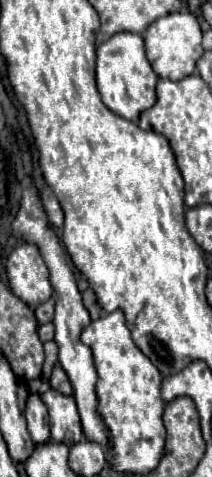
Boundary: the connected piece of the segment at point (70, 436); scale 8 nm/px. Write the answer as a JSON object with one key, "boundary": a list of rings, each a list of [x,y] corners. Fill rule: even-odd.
{"boundary":[[[48,389],[40,395],[44,405],[50,413],[50,431],[52,441],[64,443],[68,447],[82,441],[82,429],[80,429],[80,415],[74,397],[66,397],[54,389]]]}

